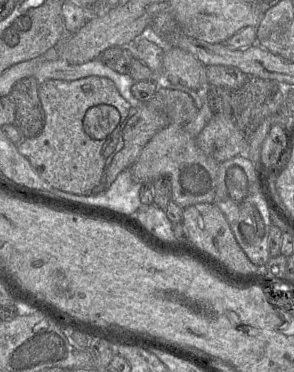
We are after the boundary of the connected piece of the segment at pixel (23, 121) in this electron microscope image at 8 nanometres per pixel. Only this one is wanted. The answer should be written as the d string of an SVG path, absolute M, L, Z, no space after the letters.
M26 77L18 81L9 94L15 104L13 125L23 138L34 138L44 128L45 117L38 97L38 85L34 77Z

